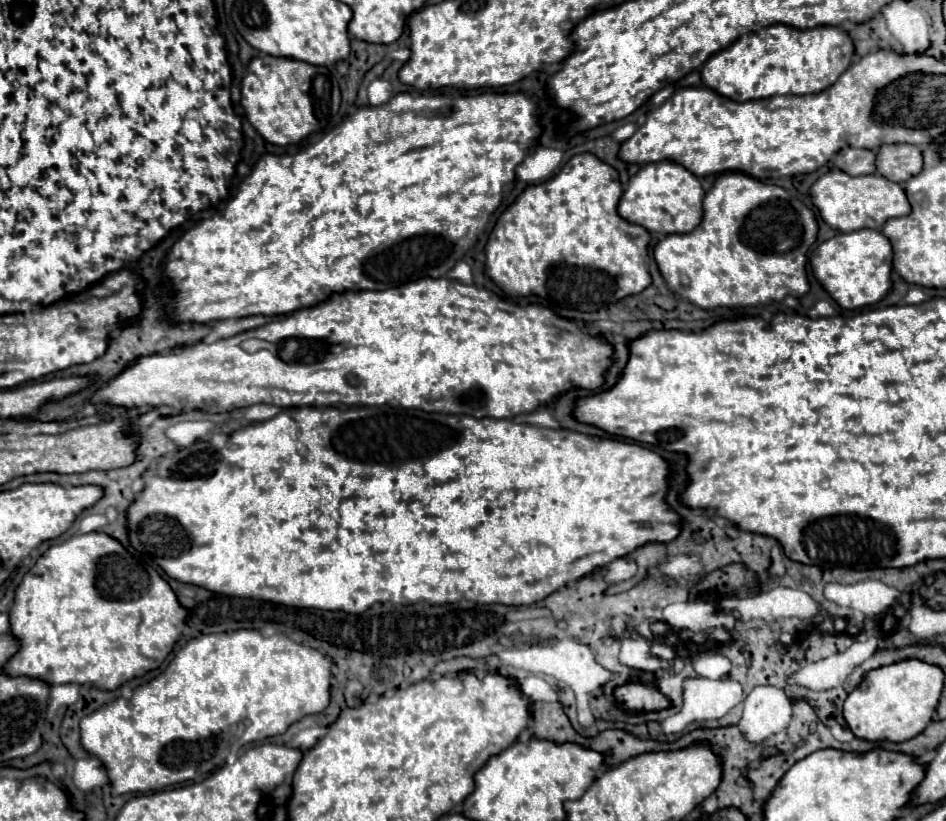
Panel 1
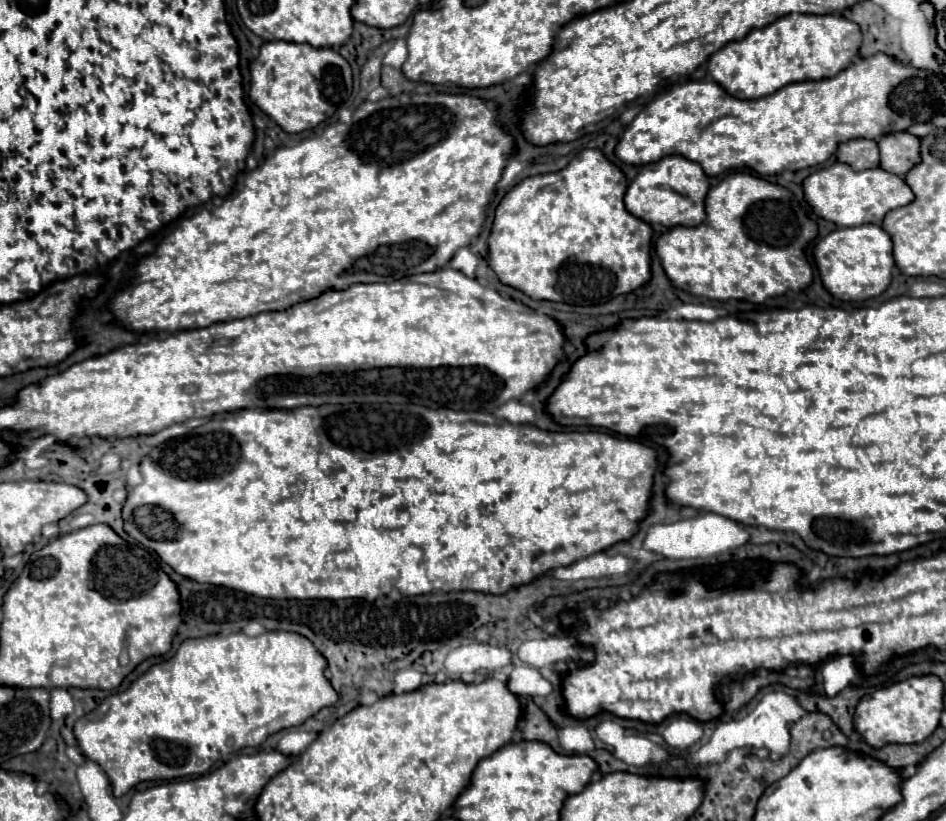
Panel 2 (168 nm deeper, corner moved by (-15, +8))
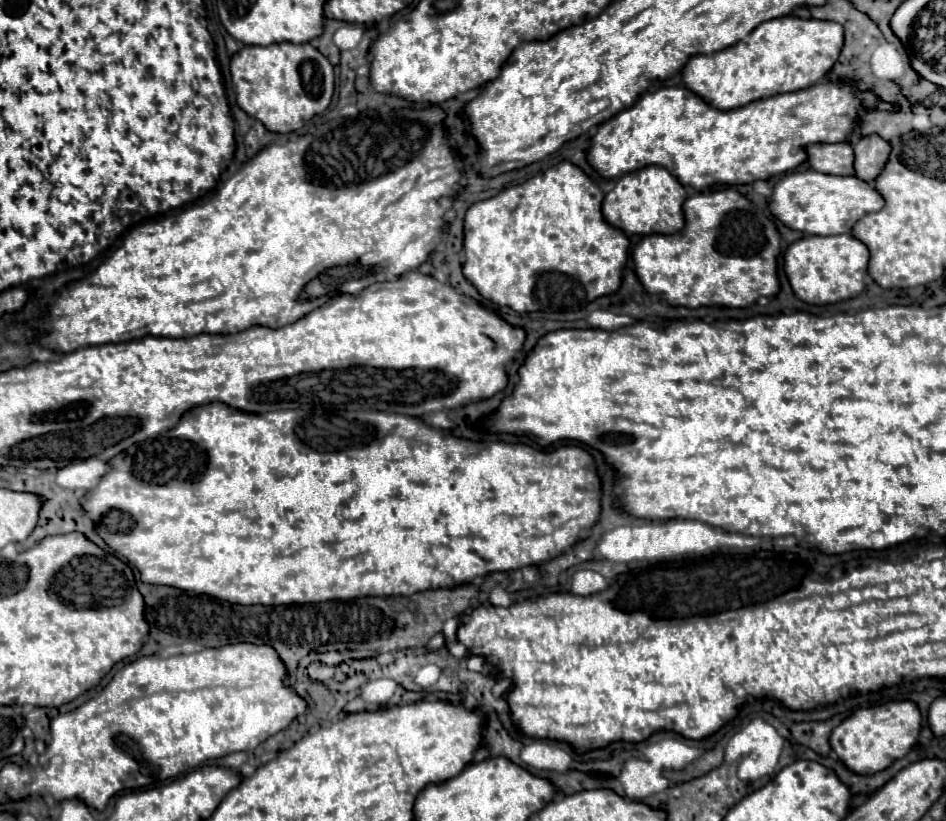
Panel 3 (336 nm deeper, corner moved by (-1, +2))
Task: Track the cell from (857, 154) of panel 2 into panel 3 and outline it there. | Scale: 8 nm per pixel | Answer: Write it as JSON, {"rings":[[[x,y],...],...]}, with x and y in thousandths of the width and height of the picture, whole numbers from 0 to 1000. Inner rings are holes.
{"rings":[[[895,172],[862,174],[851,179],[857,206],[874,213],[902,213],[902,181]]]}

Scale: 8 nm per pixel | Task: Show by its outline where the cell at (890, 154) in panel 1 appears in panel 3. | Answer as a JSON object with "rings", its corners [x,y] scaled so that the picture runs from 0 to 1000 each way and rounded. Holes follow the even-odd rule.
{"rings":[[[916,164],[908,169],[908,174],[902,179],[904,213],[908,218],[914,218],[916,223],[925,220],[938,199],[940,184],[942,184],[942,177],[929,164]]]}

